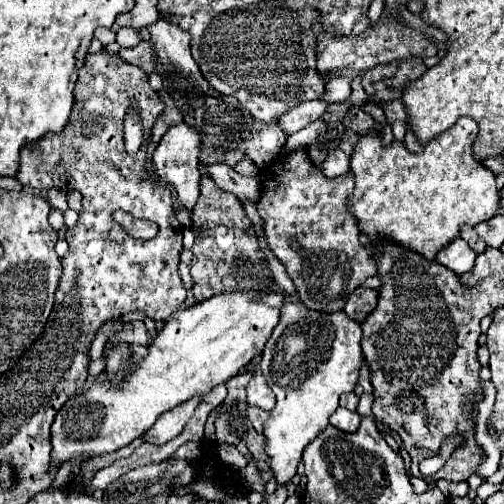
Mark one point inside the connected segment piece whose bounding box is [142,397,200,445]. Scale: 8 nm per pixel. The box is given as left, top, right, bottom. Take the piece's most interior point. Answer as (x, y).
(169, 424)

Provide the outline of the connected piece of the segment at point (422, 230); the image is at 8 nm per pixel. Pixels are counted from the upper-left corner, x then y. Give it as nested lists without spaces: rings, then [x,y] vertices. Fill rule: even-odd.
[[[466,117],[426,143],[422,153],[410,153],[398,141],[384,147],[378,131],[370,131],[360,139],[350,157],[350,171],[356,183],[346,205],[370,245],[394,241],[434,261],[436,253],[458,235],[460,225],[474,227],[496,215],[500,193],[494,173],[472,157],[476,135],[476,123]]]

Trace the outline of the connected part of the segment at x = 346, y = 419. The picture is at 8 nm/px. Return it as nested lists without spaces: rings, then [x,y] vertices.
[[[338,407],[334,415],[330,415],[330,425],[344,431],[344,433],[356,433],[360,427],[360,417],[356,411],[348,411]]]

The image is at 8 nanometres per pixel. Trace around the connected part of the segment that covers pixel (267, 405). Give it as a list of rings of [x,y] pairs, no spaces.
[[[260,371],[254,373],[254,377],[250,379],[250,383],[246,387],[248,387],[248,405],[260,407],[264,411],[272,411],[272,407],[276,403],[276,397],[274,397],[272,389],[268,387],[268,383],[262,377]]]

